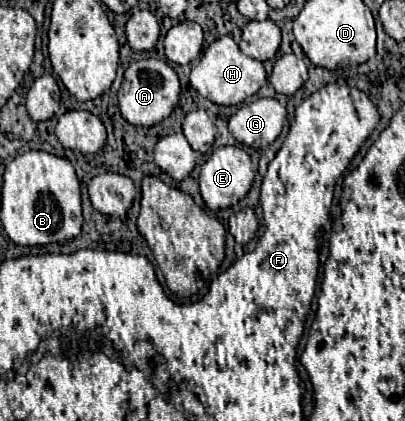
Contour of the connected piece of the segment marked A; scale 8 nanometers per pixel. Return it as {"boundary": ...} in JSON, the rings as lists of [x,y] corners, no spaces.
{"boundary":[[[159,59],[135,61],[125,69],[123,83],[121,83],[121,89],[119,89],[117,97],[119,97],[121,115],[129,123],[141,125],[141,127],[151,127],[151,125],[163,121],[165,117],[169,117],[171,111],[175,109],[177,101],[179,101],[177,73],[167,63],[163,63]]]}

